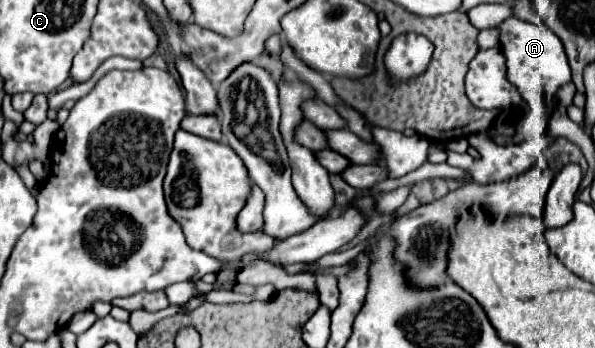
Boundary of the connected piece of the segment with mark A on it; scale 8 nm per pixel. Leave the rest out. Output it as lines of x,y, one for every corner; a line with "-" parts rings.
507,18
501,26
501,50
507,58
507,78
511,80
511,84
515,84
517,88
541,88
545,94
555,94
561,86
571,82
571,68
567,64
567,56
563,50
563,44
559,40
559,36
555,36
555,32
551,32
551,28
547,28
545,24
533,24
527,20
519,20
519,18

